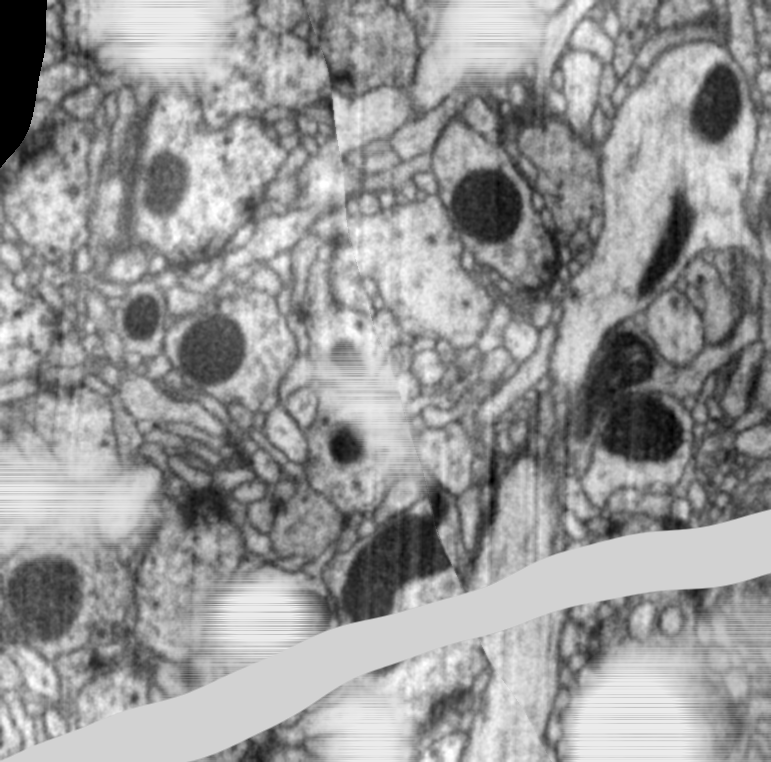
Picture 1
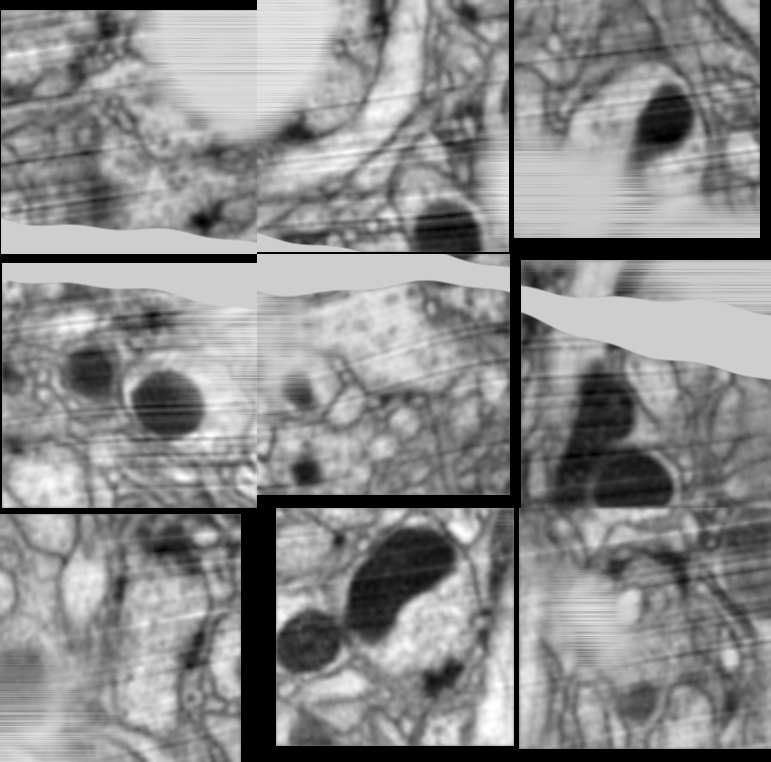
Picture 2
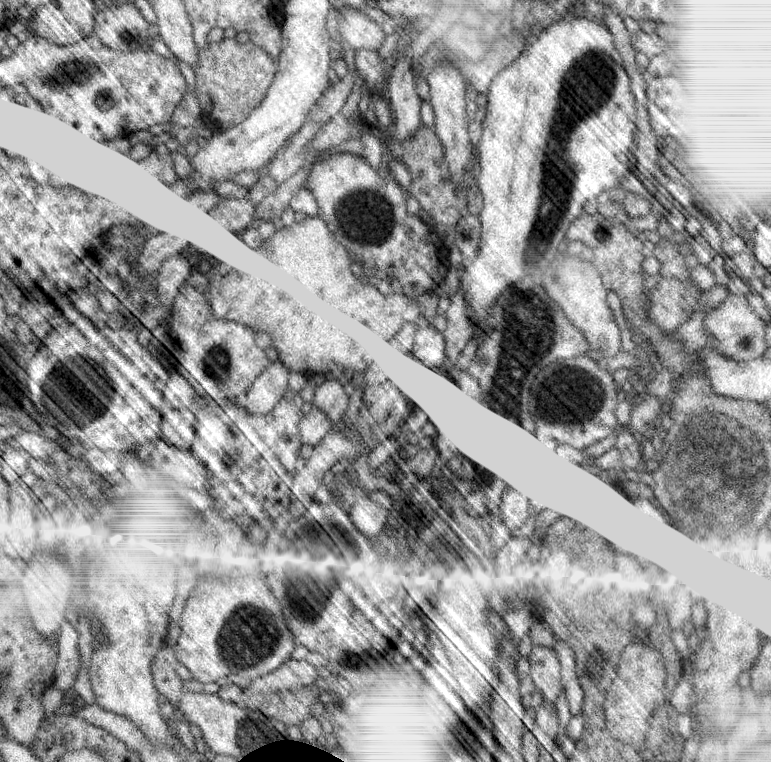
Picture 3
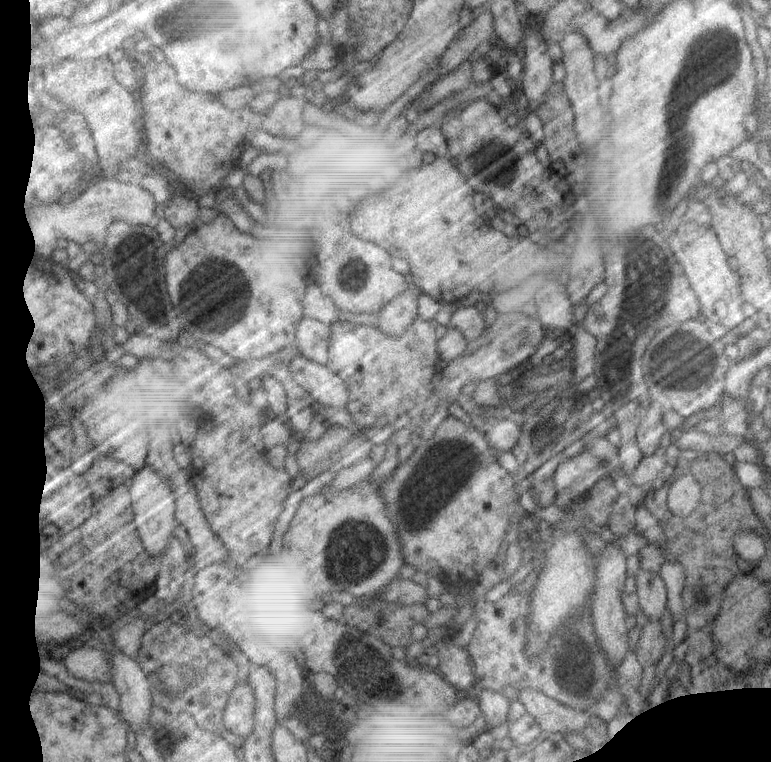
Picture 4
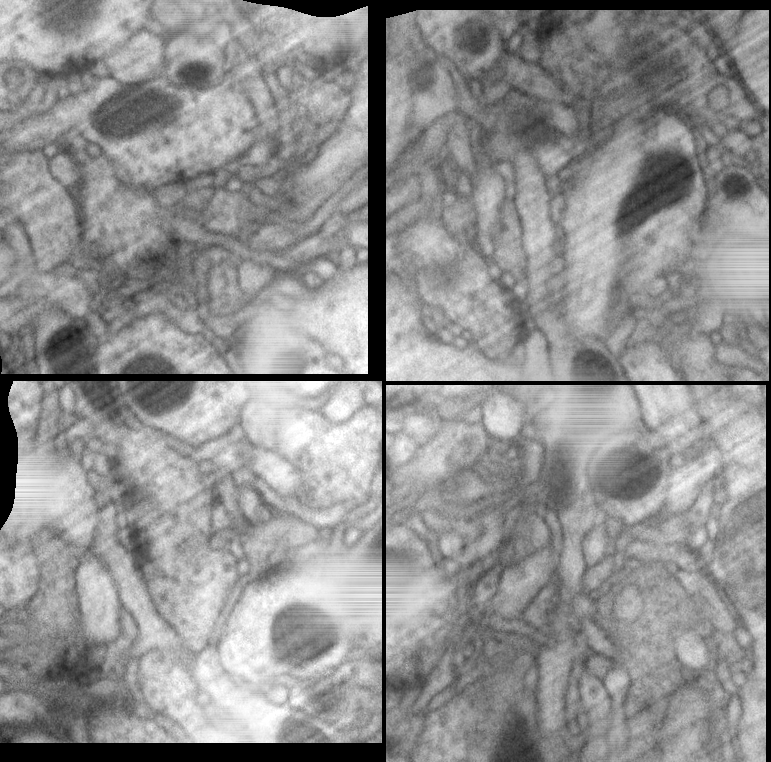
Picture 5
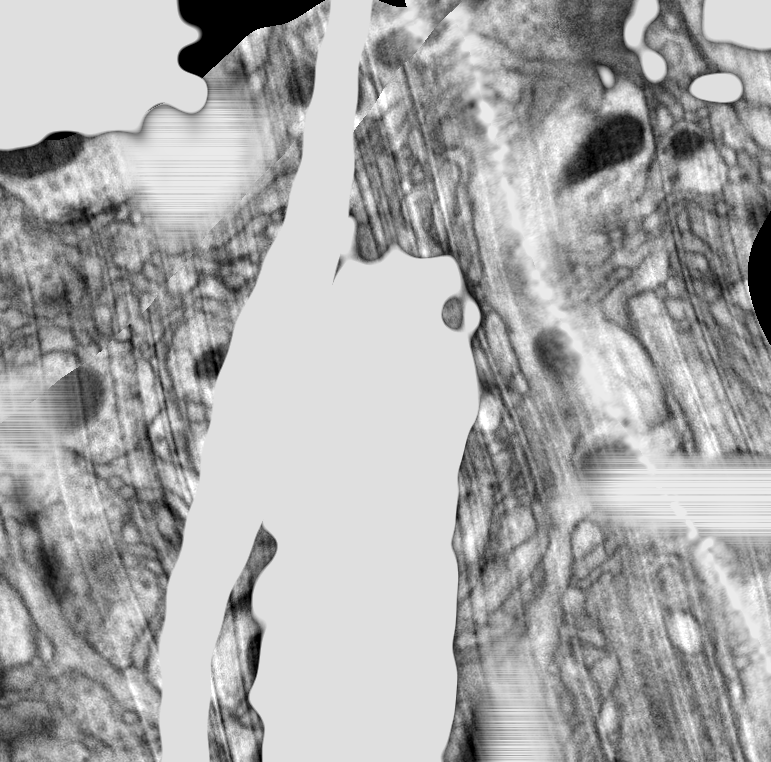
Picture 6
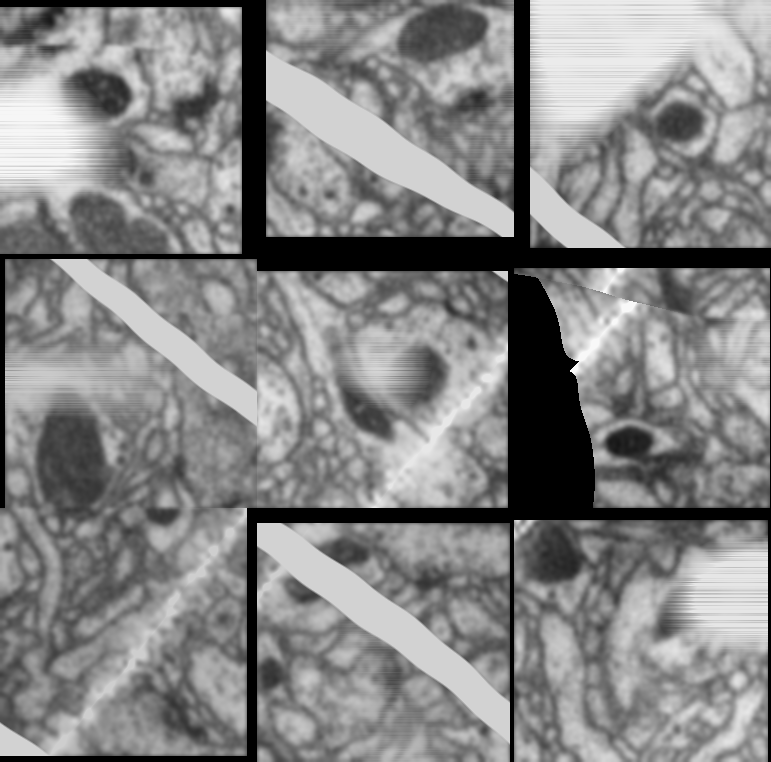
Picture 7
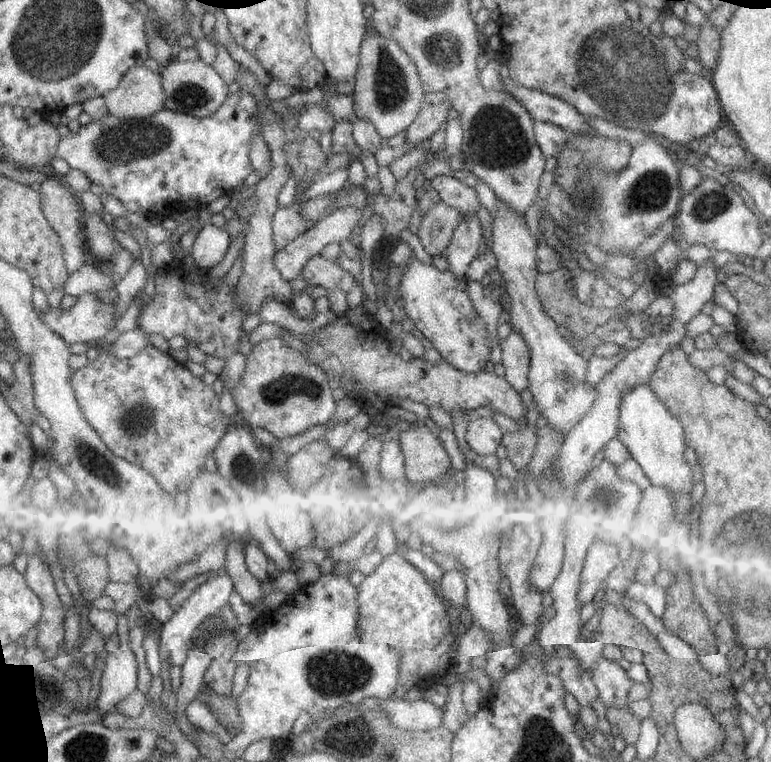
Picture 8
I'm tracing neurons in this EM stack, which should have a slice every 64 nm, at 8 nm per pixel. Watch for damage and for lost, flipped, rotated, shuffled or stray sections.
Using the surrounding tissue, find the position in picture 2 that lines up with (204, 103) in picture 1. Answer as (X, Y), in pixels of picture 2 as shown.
(146, 137)

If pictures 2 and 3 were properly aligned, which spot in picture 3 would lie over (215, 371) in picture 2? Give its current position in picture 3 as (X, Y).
(123, 344)

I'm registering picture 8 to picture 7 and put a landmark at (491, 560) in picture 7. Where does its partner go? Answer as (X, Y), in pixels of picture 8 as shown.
(440, 396)

